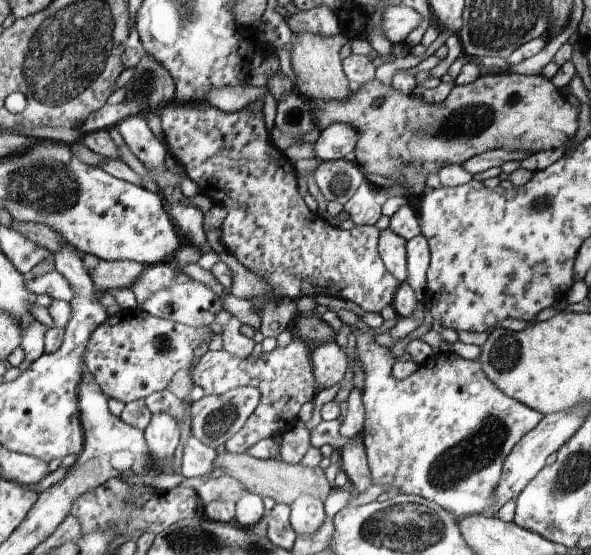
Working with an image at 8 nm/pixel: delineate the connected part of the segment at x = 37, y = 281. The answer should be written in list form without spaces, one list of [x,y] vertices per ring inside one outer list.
[[[56,270],[46,273],[43,276],[33,276],[31,273],[24,274],[25,286],[32,293],[47,294],[52,299],[71,302],[73,300],[73,288],[68,279]]]

